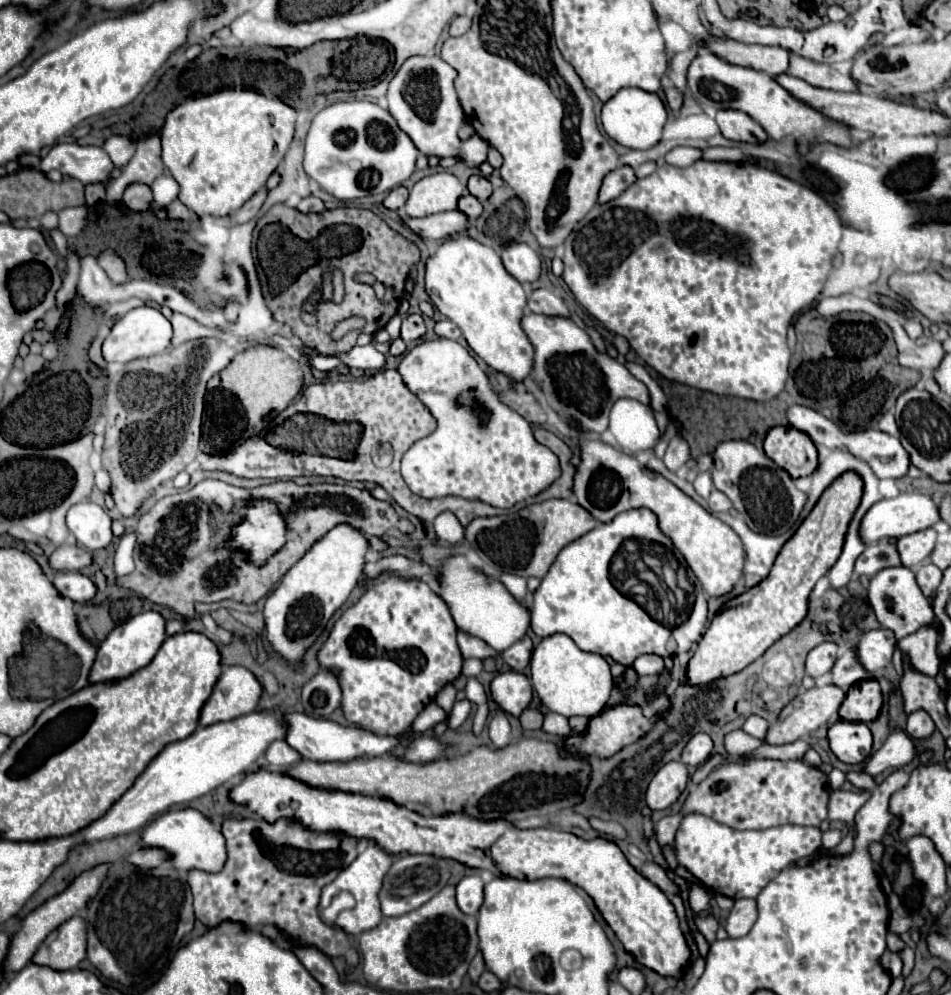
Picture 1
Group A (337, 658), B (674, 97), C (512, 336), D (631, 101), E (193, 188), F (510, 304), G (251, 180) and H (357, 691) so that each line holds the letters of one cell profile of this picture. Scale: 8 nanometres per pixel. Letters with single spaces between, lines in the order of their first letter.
A H
B
C F
D
E G

